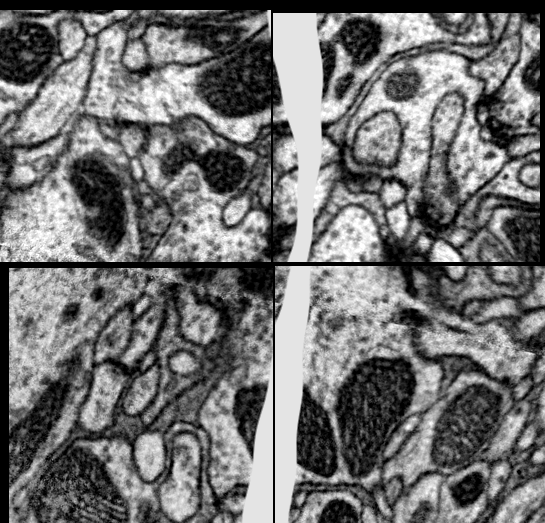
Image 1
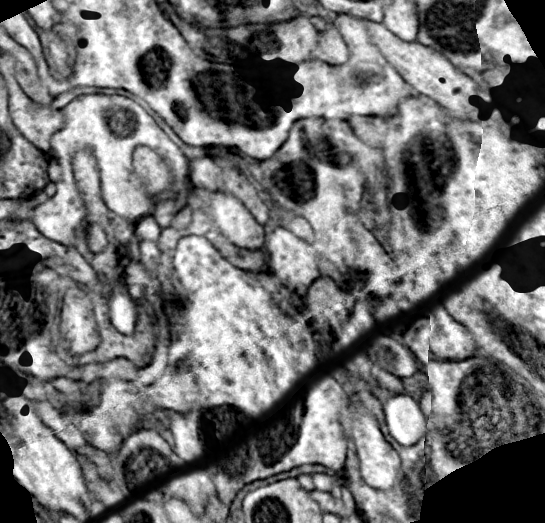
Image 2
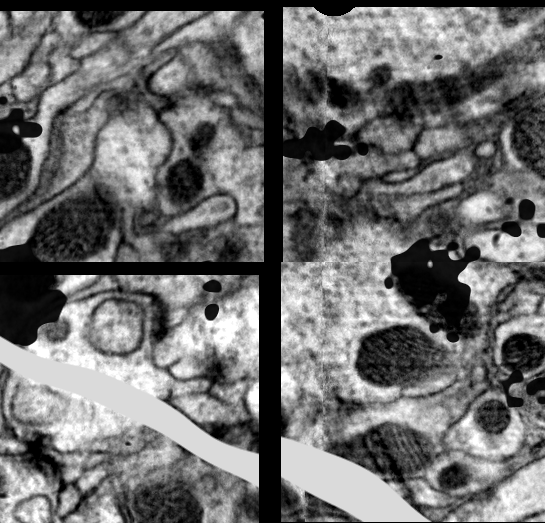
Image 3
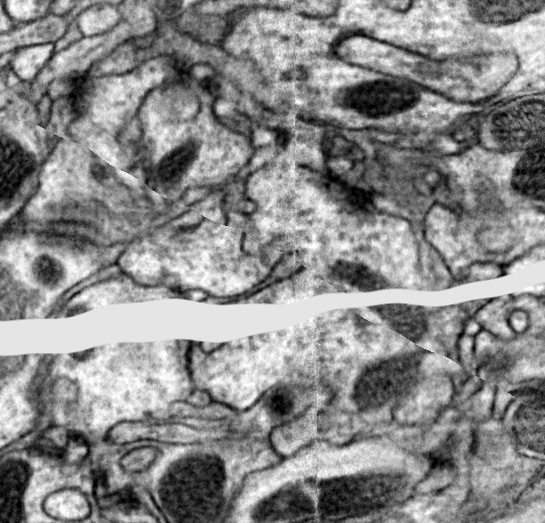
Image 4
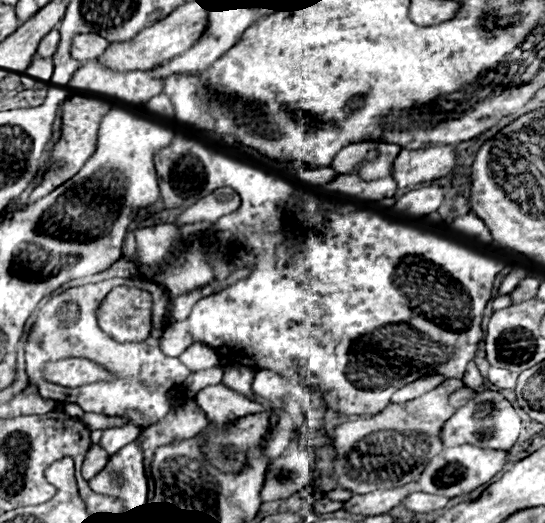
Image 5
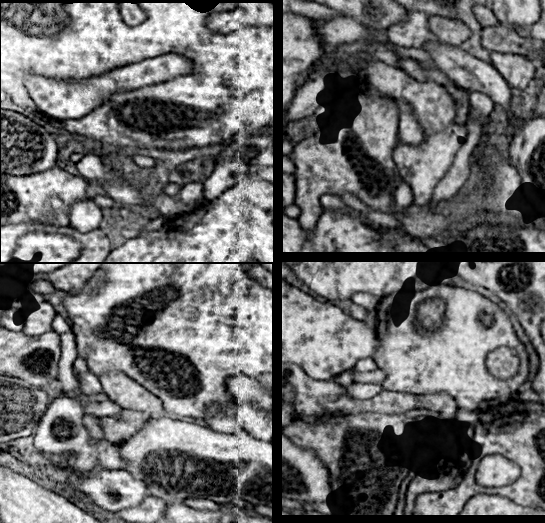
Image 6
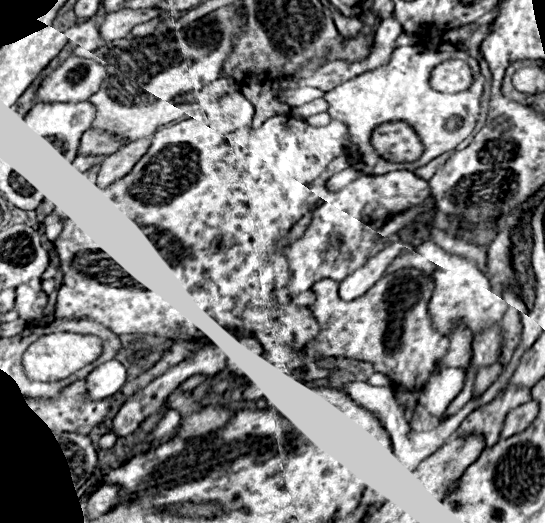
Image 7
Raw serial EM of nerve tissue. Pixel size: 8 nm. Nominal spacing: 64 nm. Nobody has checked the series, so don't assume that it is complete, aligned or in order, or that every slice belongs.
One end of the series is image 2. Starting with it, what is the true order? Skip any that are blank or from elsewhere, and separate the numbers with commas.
2, 1, 5, 3, 7, 6, 4

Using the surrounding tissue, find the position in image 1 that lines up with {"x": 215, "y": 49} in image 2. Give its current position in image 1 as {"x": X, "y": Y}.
{"x": 248, "y": 30}

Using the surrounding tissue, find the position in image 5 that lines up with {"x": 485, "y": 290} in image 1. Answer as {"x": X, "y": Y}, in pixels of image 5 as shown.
{"x": 257, "y": 435}

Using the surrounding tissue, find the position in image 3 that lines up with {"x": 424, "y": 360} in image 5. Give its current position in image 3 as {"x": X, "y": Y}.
{"x": 434, "y": 362}

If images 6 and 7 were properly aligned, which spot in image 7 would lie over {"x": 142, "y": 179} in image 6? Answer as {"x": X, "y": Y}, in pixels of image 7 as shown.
{"x": 170, "y": 397}

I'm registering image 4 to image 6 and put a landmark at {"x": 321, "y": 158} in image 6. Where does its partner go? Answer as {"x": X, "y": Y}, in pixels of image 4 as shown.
{"x": 223, "y": 155}

